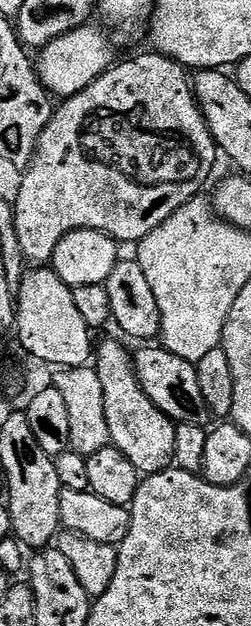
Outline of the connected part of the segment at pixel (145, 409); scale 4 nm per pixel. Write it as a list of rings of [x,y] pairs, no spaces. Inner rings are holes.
[[[104,341],[101,345],[99,342],[94,357],[94,368],[101,380],[102,394],[105,396],[106,424],[111,444],[118,451],[122,451],[122,455],[126,455],[130,463],[134,463],[141,475],[173,468],[176,425],[165,413],[158,411],[158,407],[150,403],[150,395],[142,391],[136,377],[136,366],[129,360],[130,349],[128,353],[127,347],[116,341]]]

